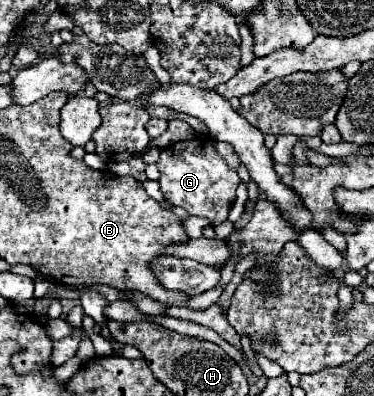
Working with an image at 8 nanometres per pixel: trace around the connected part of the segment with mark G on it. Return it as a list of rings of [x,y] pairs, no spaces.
[[[199,135],[187,141],[173,143],[161,151],[157,167],[161,171],[159,185],[169,203],[185,209],[189,215],[199,215],[211,221],[211,225],[227,219],[229,207],[235,199],[235,189],[241,183],[237,171],[229,169],[227,163],[217,155],[213,139]]]

